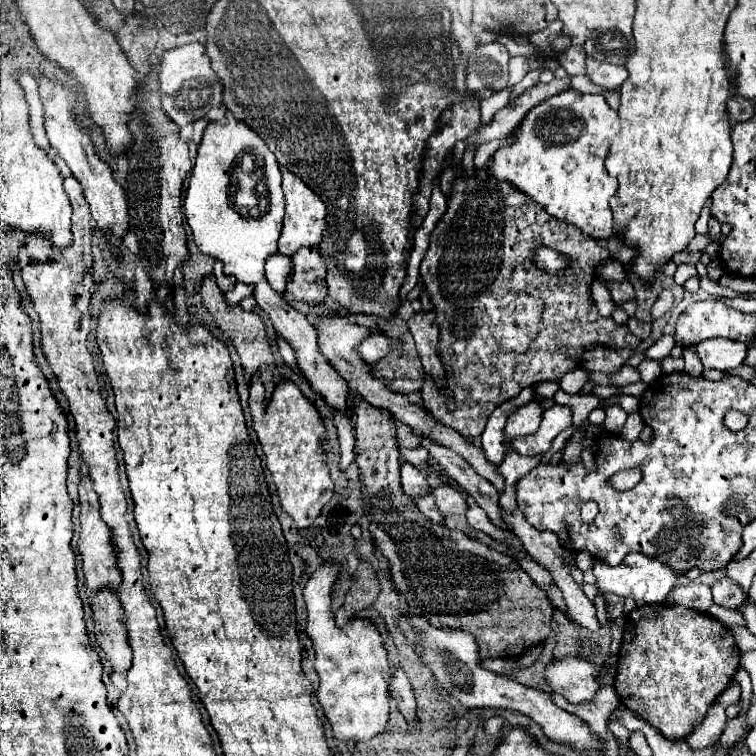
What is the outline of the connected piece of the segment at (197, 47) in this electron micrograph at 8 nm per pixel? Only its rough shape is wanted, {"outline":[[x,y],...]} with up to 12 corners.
{"outline":[[203,43],[163,51],[163,111],[179,127],[221,105]]}

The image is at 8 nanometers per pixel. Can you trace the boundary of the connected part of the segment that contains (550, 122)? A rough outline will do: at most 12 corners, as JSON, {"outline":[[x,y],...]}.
{"outline":[[567,89],[525,115],[489,173],[609,239],[619,115]]}

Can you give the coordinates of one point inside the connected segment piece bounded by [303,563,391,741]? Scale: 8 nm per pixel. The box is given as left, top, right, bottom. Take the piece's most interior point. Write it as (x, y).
(351, 662)

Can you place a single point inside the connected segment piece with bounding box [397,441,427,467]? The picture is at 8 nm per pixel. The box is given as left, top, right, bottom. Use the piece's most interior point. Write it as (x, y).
(416, 456)

